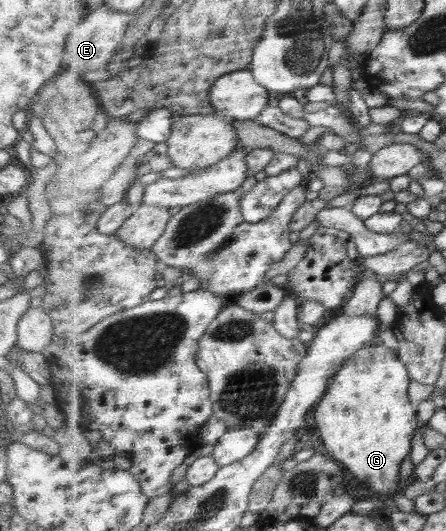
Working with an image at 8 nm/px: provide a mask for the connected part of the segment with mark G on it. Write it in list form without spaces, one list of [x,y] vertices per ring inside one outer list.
[[[385,345],[363,348],[348,359],[344,368],[337,373],[323,399],[315,407],[315,425],[318,430],[318,445],[339,461],[357,480],[380,494],[382,500],[392,498],[398,509],[419,513],[416,500],[409,499],[404,490],[399,490],[399,479],[403,464],[413,451],[413,435],[419,427],[417,403],[410,396],[412,379],[410,369],[400,357],[400,352]]]

